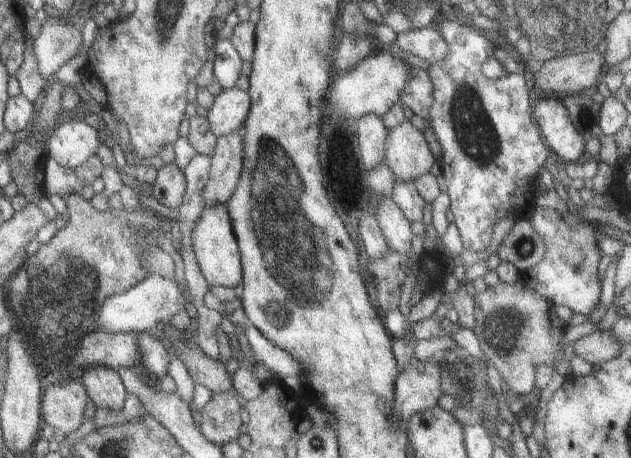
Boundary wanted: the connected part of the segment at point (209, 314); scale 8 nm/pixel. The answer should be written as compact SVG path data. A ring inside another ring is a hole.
M205 304L198 309L198 344L207 352L207 355L214 357L216 360L221 359L221 347L219 347L219 339L217 333L220 330L221 323L225 319L223 313L209 309Z

